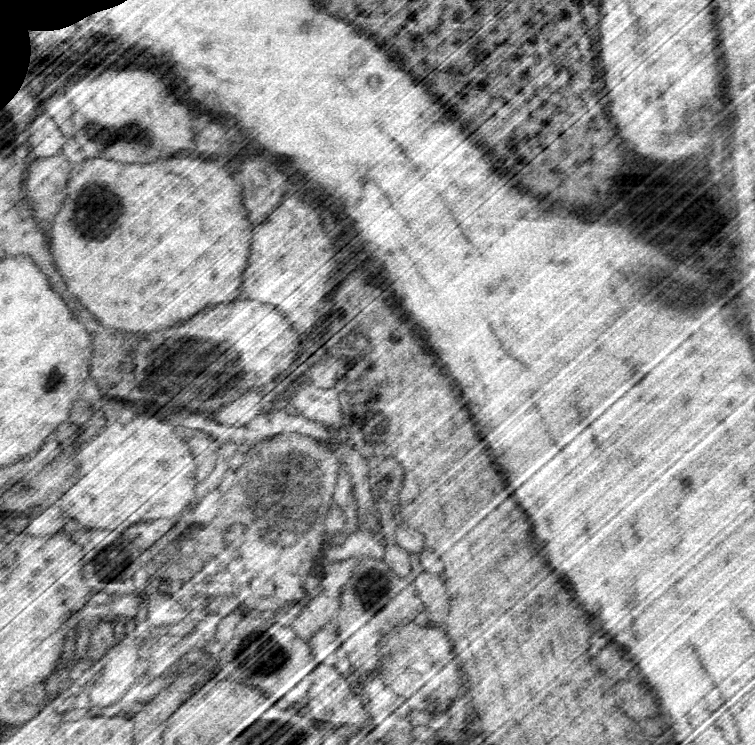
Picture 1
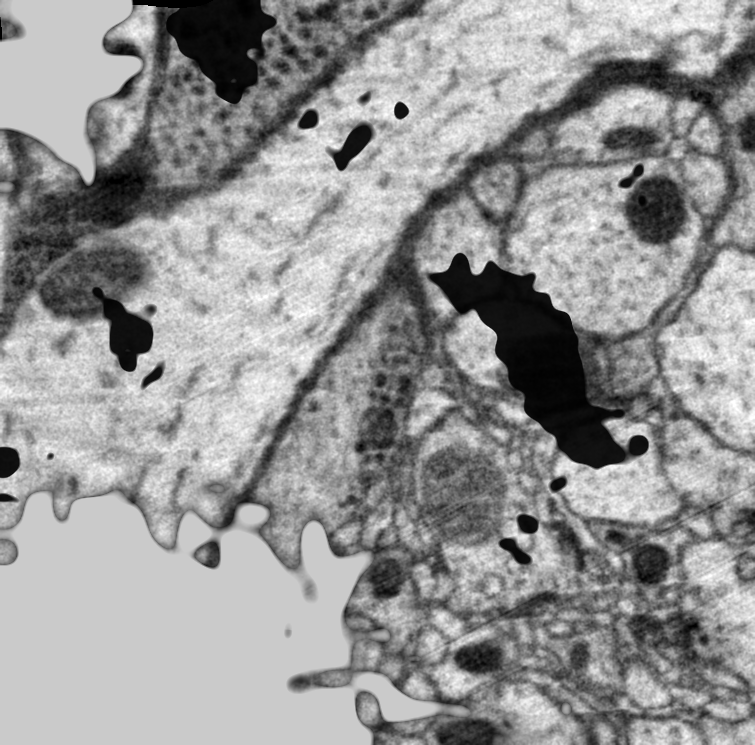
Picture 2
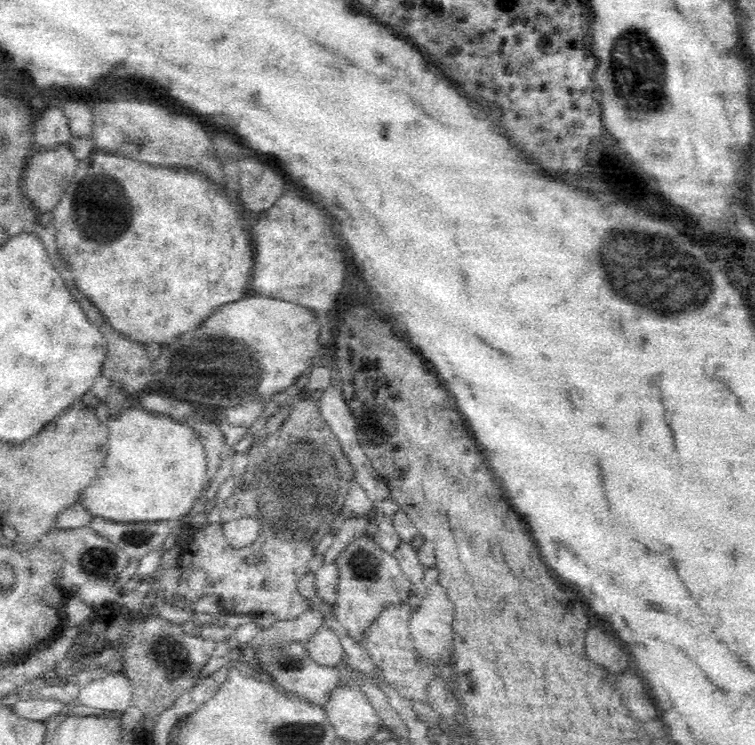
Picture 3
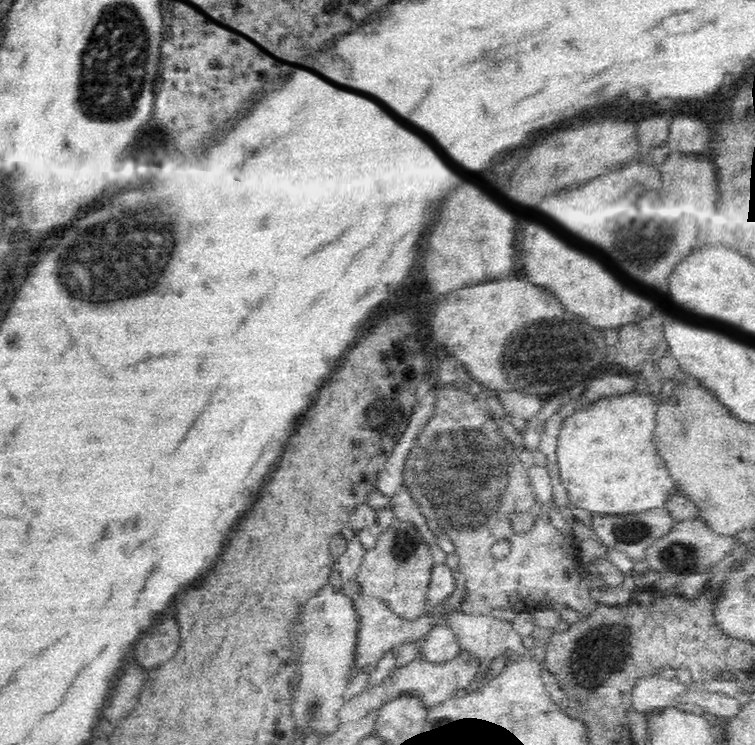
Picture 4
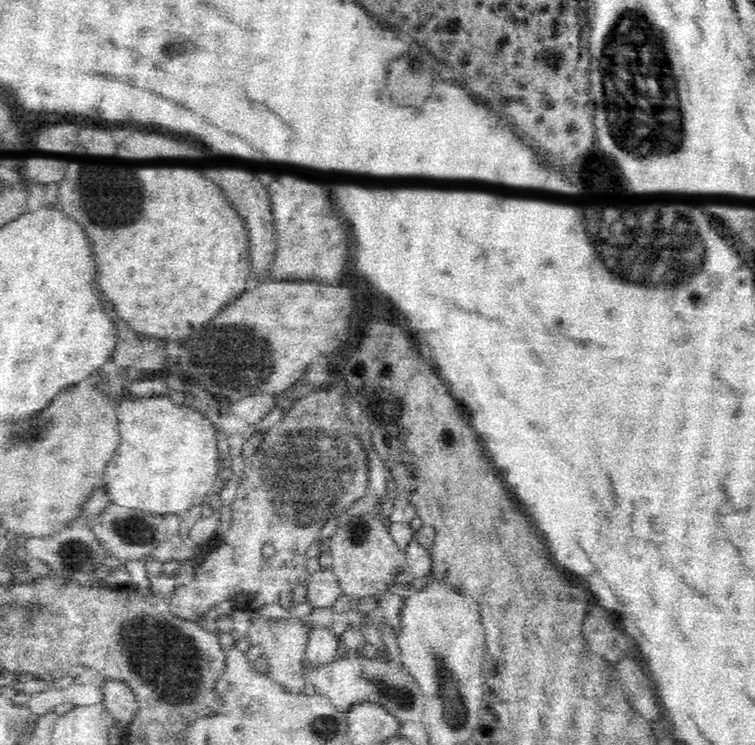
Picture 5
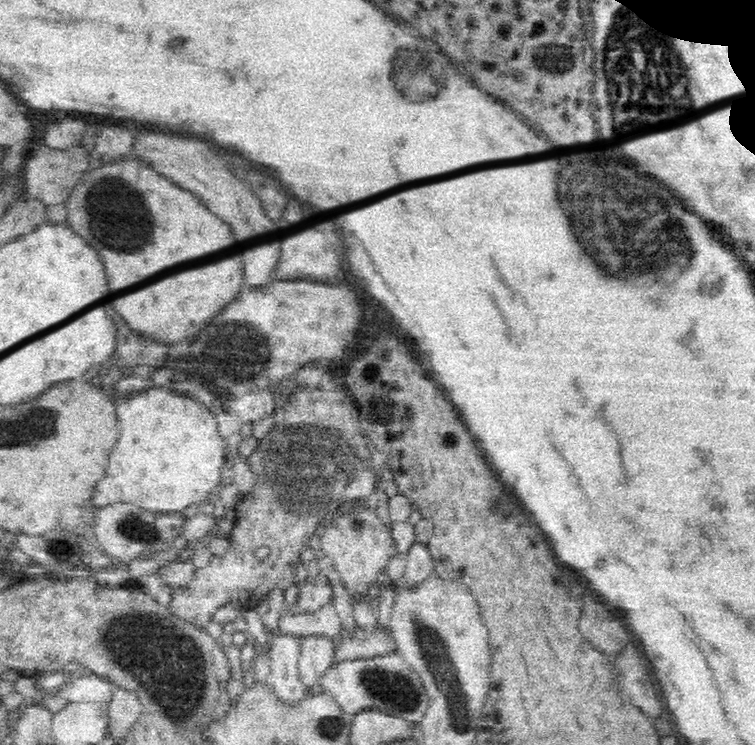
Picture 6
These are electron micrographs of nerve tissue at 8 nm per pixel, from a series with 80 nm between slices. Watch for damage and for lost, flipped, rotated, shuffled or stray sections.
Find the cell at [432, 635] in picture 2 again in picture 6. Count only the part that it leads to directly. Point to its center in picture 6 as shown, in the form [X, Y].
[315, 654]

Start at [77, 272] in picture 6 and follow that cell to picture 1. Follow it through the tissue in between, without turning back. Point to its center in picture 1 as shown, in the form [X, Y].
[3, 359]

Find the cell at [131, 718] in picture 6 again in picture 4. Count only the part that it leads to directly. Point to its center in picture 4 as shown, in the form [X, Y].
[655, 693]

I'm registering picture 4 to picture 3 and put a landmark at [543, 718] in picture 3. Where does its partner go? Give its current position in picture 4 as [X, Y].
[219, 716]

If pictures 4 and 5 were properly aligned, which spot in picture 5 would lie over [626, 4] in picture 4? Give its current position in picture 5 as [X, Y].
[118, 10]

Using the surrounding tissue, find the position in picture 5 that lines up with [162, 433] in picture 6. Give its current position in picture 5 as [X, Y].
[166, 436]

